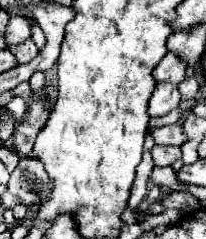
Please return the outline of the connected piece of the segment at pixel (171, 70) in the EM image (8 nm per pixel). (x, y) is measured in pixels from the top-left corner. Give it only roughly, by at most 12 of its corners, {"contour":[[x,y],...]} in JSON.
{"contour":[[171,52],[155,66],[155,82],[181,84],[185,64]]}

